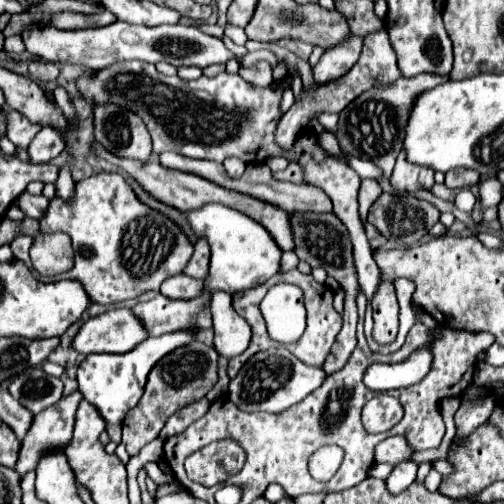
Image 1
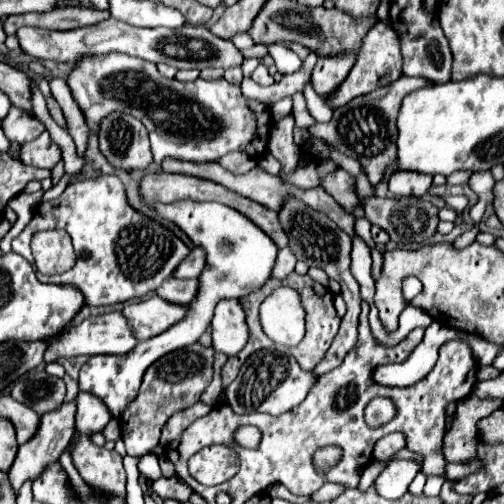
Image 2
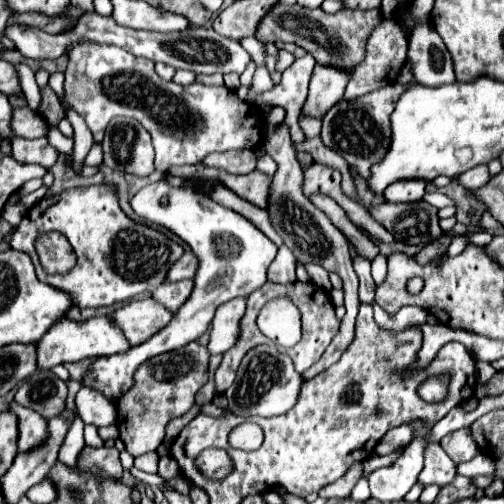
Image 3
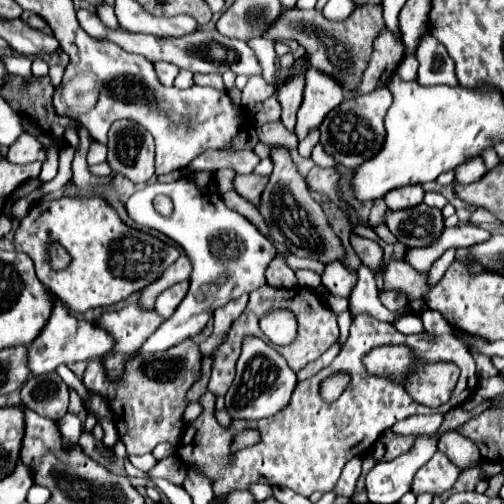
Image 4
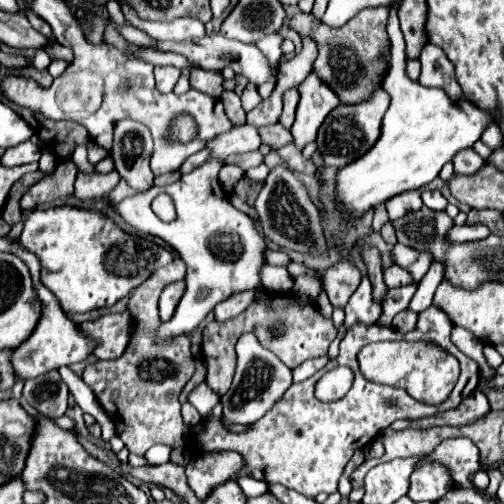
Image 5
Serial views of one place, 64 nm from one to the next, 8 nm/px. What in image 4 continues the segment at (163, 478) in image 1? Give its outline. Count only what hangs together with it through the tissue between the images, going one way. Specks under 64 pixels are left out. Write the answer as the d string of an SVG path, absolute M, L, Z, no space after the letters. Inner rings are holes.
M144 454L144 456L132 456L130 462L140 468L140 470L150 470L152 466L156 466L156 458L152 454Z

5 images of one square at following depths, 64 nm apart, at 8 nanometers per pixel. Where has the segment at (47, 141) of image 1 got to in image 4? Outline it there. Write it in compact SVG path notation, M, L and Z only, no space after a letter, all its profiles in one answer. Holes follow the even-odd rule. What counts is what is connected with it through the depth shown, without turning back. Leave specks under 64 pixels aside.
M24 134L16 140L16 144L10 146L6 158L12 160L14 164L30 164L30 162L36 162L36 160L44 162L46 160L46 148L34 136Z

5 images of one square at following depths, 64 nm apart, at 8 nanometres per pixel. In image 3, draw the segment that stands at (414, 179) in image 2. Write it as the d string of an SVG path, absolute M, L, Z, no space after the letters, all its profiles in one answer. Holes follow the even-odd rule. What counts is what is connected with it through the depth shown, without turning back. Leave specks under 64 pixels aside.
M396 180L396 184L390 184L384 190L384 196L388 202L416 202L422 200L426 188L426 180Z

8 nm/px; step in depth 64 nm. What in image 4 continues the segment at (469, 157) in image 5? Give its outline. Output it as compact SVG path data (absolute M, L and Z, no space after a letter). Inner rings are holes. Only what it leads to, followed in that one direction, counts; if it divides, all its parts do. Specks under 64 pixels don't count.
M474 158L462 166L458 166L456 170L456 182L460 184L472 184L476 180L482 180L482 176L486 174L486 166L484 166L484 160L482 158Z

